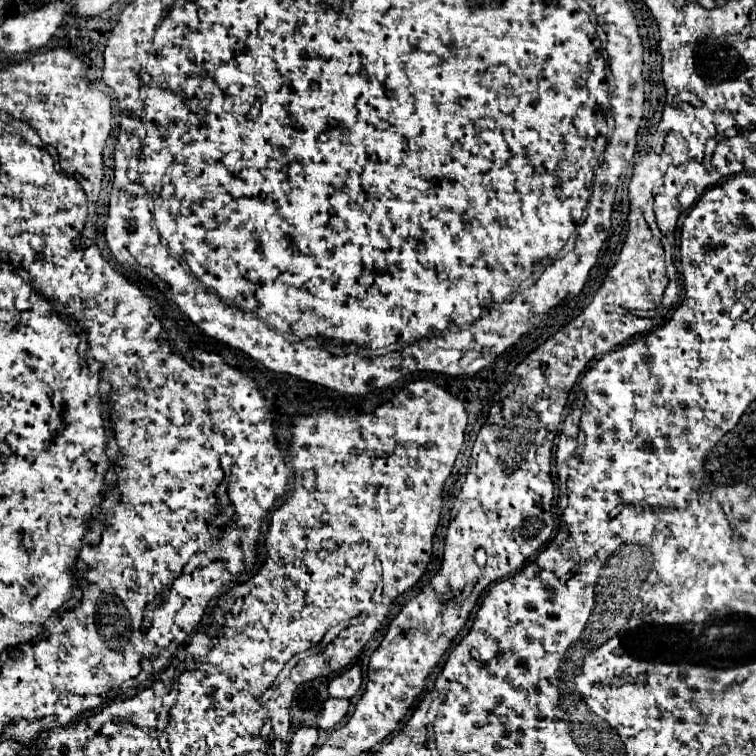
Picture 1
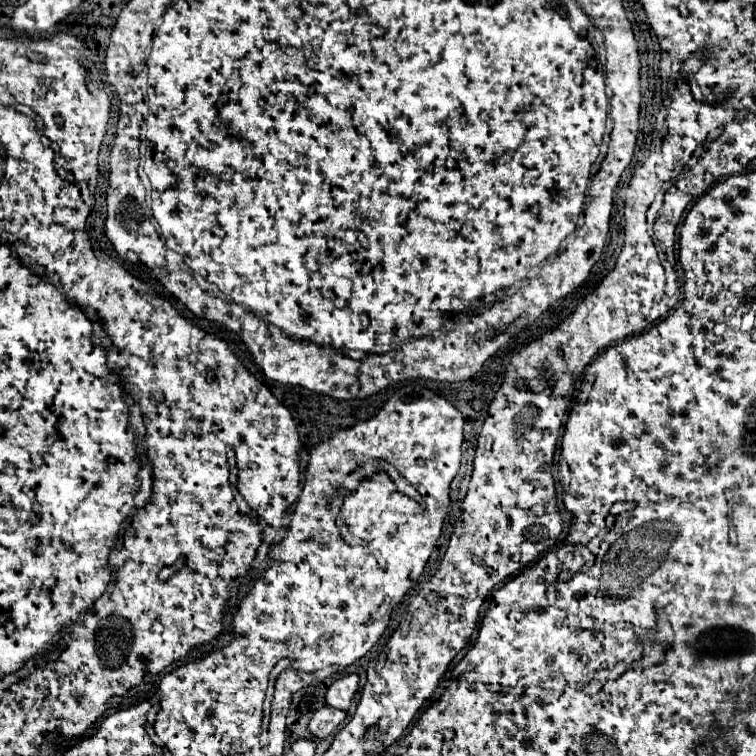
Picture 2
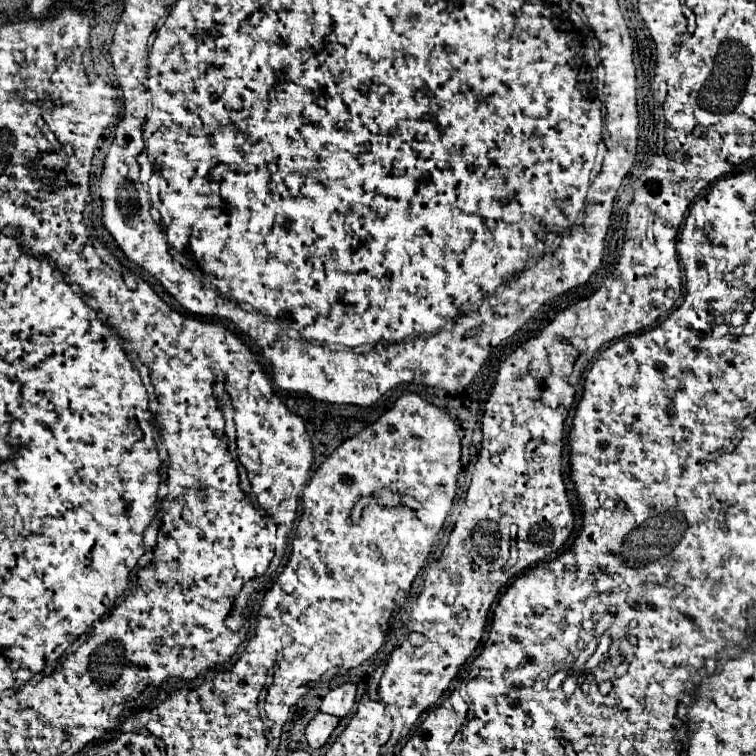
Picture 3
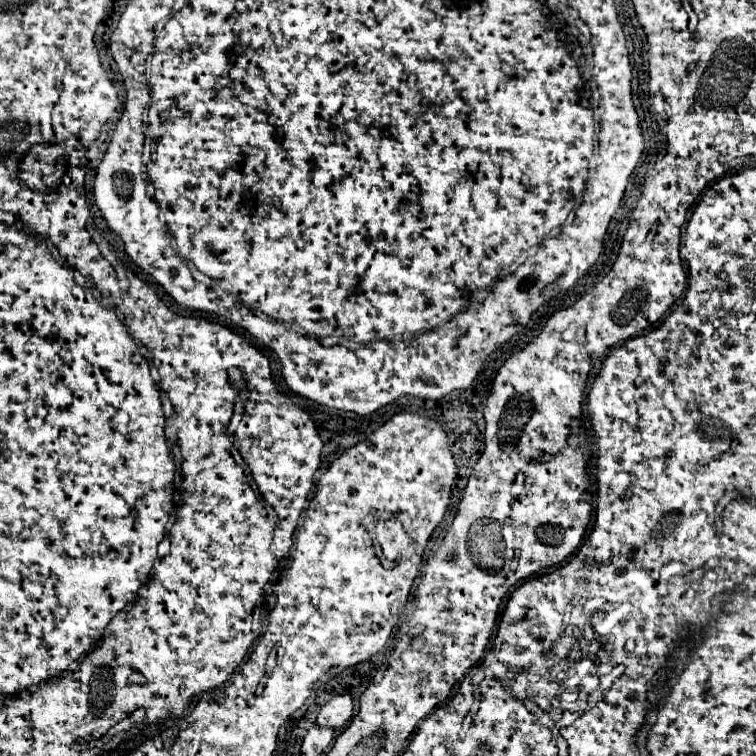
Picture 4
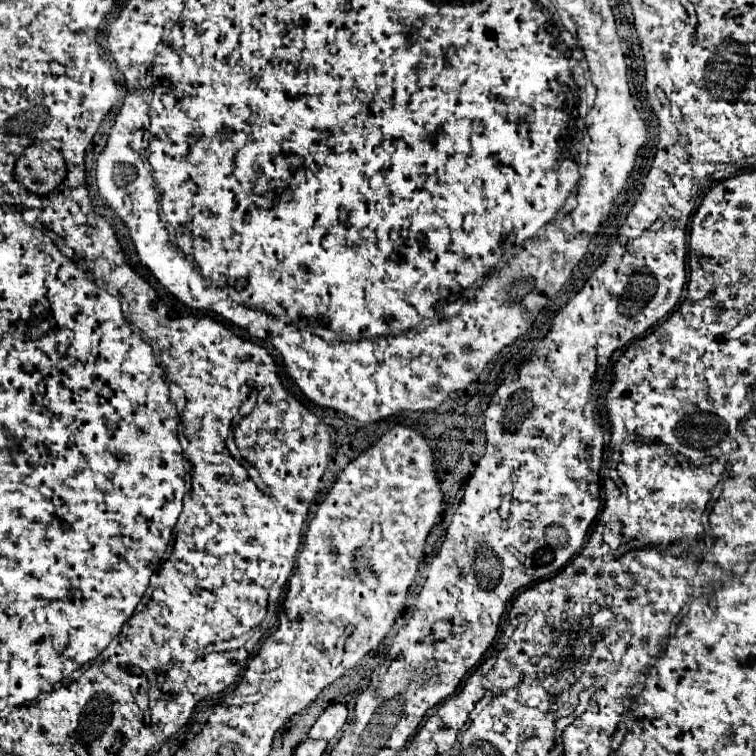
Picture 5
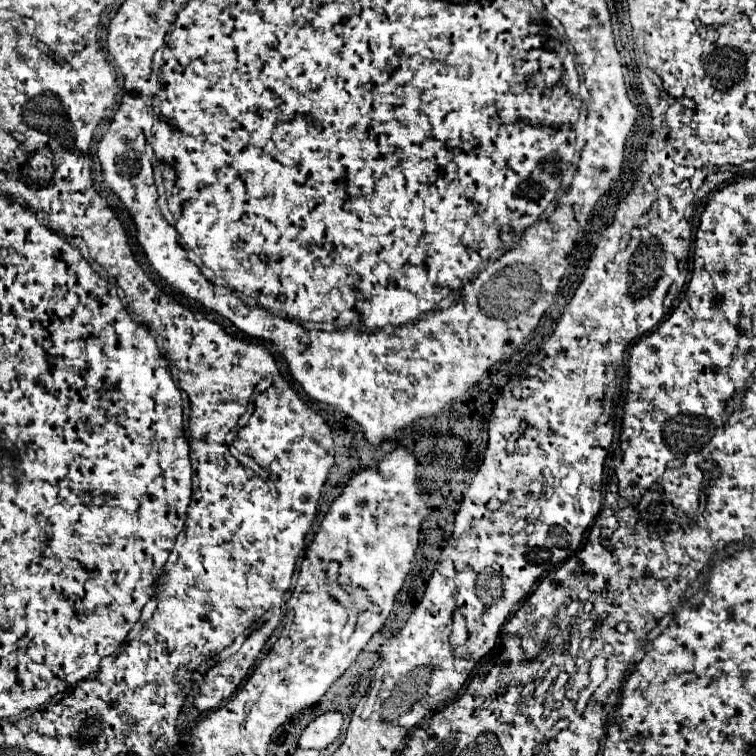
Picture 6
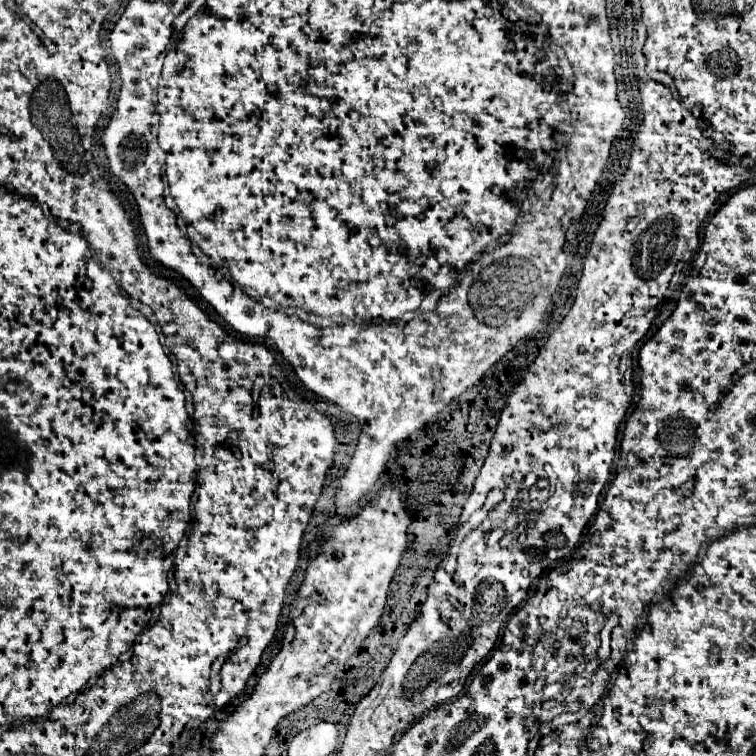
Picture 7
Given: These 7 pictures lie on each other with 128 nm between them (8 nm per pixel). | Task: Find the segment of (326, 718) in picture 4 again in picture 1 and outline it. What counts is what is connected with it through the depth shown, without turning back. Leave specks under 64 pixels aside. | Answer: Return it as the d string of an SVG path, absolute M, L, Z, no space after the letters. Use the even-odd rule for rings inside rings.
M352 664L348 670L344 670L340 676L336 676L330 686L328 692L332 698L352 698L362 684L362 668L358 664Z

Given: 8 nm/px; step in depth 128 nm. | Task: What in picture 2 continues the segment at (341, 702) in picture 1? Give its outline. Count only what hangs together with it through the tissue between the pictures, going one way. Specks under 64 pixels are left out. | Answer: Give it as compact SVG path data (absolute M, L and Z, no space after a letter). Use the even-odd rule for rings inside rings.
M322 706L320 710L314 712L314 716L310 720L310 732L318 738L326 738L344 722L344 718L346 718L344 710Z

